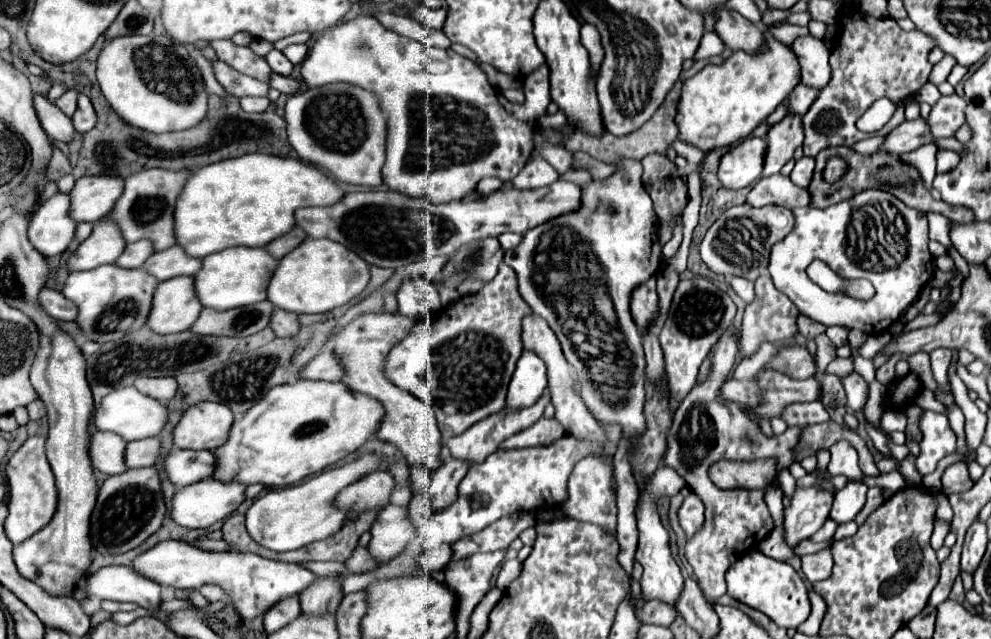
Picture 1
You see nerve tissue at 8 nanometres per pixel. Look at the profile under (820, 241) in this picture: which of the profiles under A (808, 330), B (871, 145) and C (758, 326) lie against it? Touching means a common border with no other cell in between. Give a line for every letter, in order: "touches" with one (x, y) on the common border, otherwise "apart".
A: touches (814, 319)
B: apart
C: touches (783, 293)

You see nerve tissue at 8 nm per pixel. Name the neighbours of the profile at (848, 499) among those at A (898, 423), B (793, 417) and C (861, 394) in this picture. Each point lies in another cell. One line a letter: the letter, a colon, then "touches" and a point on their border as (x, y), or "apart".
A: apart
B: apart
C: apart

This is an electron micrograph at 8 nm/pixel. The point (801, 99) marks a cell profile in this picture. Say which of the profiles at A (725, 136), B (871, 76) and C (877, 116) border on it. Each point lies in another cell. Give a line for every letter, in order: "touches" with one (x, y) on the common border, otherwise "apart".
A: touches (791, 91)
B: touches (810, 104)
C: apart

